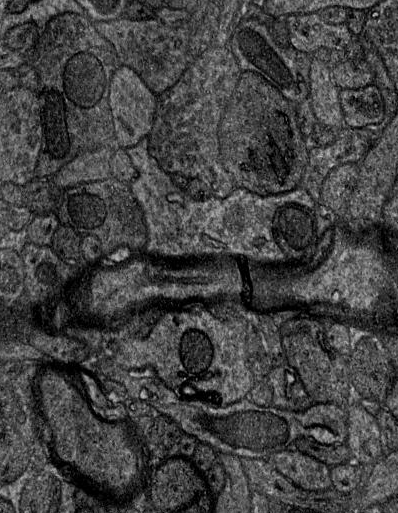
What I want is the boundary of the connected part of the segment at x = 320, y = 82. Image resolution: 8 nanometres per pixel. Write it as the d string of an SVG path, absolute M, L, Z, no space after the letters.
M312 58L309 72L309 99L319 123L337 131L345 128L339 89L331 78L329 64Z

